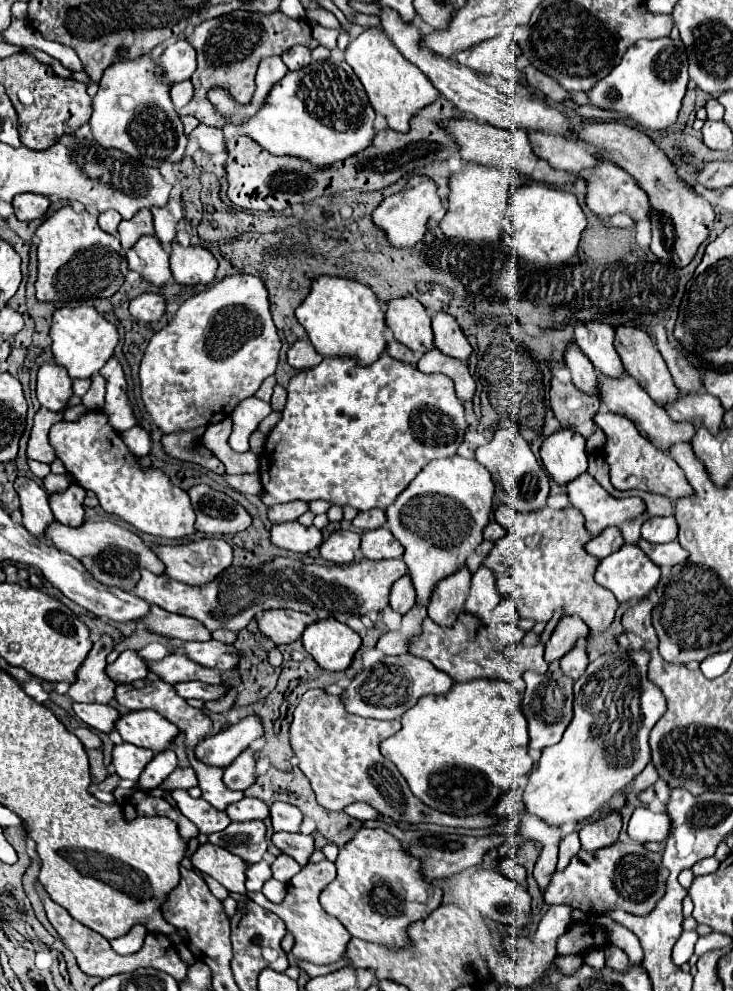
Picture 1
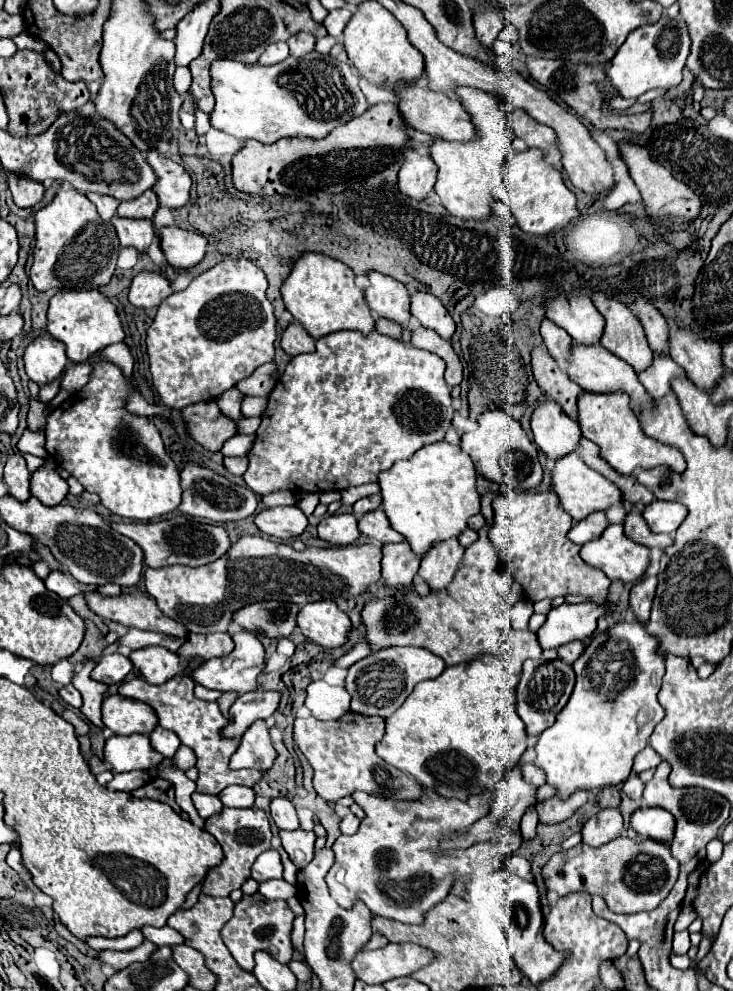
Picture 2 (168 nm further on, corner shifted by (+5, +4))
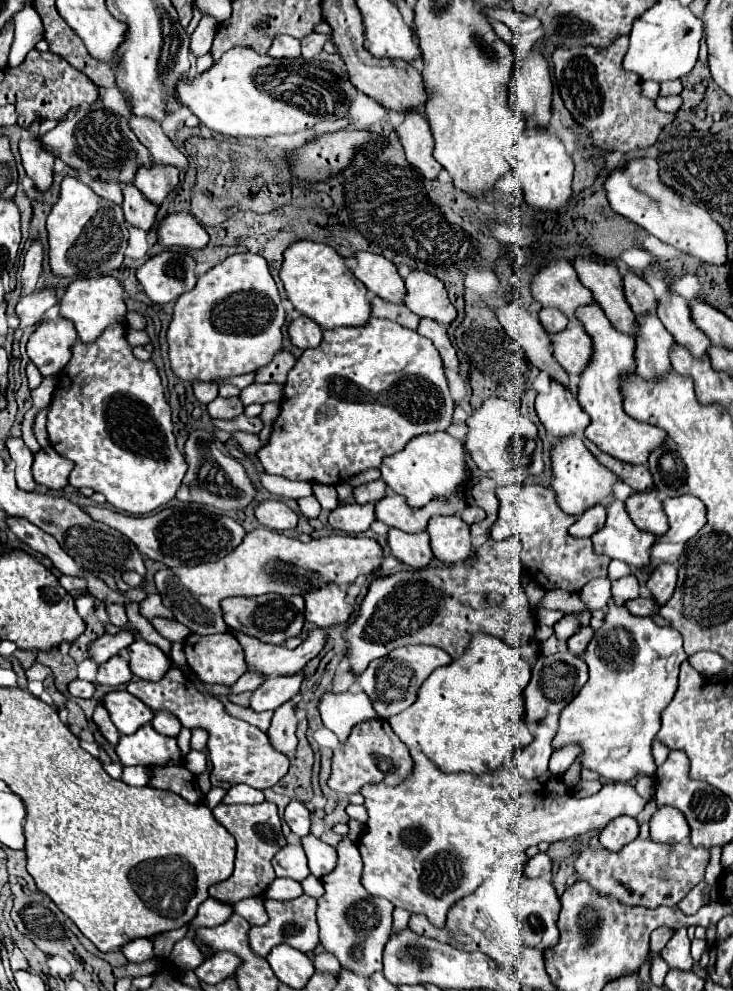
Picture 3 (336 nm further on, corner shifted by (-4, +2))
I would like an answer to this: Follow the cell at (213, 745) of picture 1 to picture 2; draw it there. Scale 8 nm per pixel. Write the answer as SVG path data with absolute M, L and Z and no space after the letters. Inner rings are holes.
M250 691L244 693L234 701L230 707L230 717L228 717L228 727L224 727L224 737L226 739L236 739L242 737L244 731L254 723L254 721L268 721L274 709L278 707L280 693L276 691Z

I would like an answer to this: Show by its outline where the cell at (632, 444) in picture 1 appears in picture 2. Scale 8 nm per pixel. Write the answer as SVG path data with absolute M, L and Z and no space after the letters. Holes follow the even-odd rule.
M582 391L578 397L578 417L580 417L580 429L586 439L596 443L600 447L600 457L610 463L620 475L632 475L640 469L652 469L666 465L674 473L682 473L686 469L684 457L678 449L658 443L656 439L644 435L638 417L628 407L628 395L626 393L610 393L610 395L598 395Z

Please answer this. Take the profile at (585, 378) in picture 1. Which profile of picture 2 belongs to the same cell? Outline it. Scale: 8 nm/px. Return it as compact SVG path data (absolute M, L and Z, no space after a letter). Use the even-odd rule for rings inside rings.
M544 319L540 325L540 335L542 335L544 345L548 347L552 359L564 365L564 361L568 359L568 351L572 347L572 339L568 337L568 333L564 329L556 327L556 323L552 323L550 319Z

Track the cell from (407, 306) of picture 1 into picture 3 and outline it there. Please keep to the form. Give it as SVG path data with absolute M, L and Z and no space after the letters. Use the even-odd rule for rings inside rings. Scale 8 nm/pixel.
M365 251L355 253L355 261L357 261L357 267L353 269L353 275L359 281L363 281L373 295L383 297L391 303L403 303L405 283L397 273L397 267L393 265L393 261Z

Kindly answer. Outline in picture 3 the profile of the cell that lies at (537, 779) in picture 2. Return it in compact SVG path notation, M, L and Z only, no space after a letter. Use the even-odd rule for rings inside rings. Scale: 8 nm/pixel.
M565 745L565 749L555 751L549 761L549 771L557 773L557 775L567 771L569 765L577 759L577 753L581 753L581 749L577 749L577 745Z

